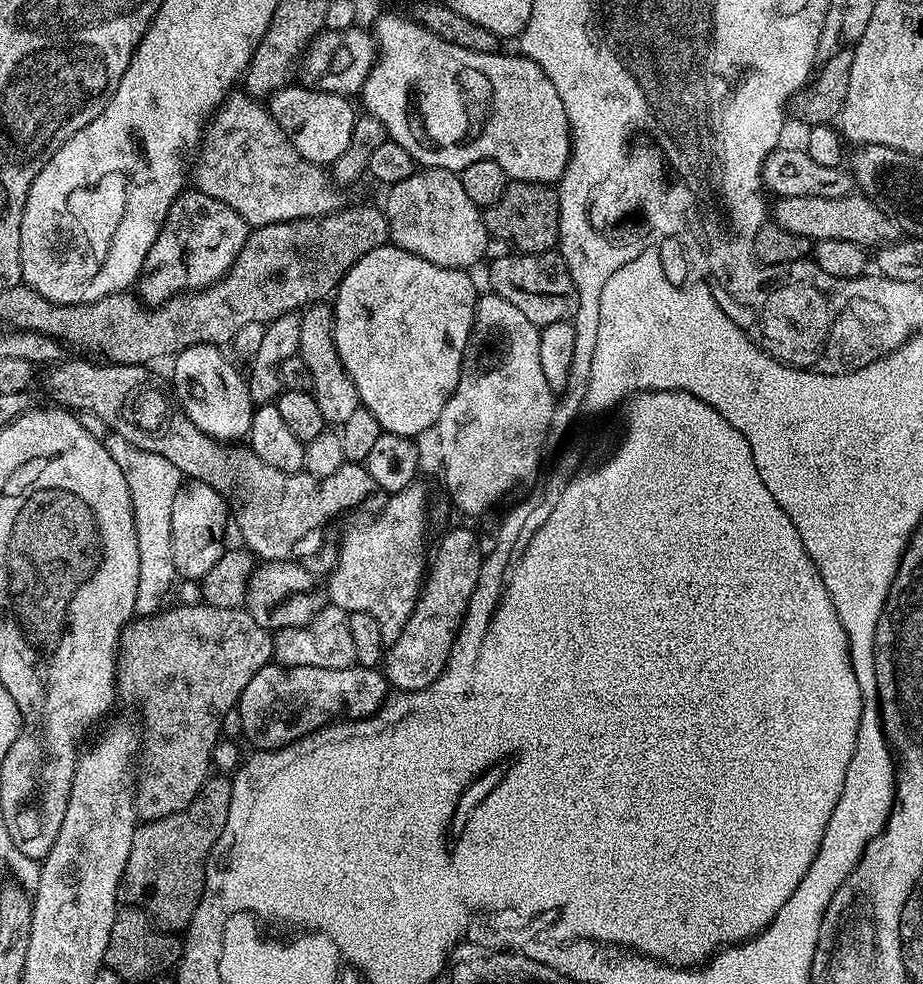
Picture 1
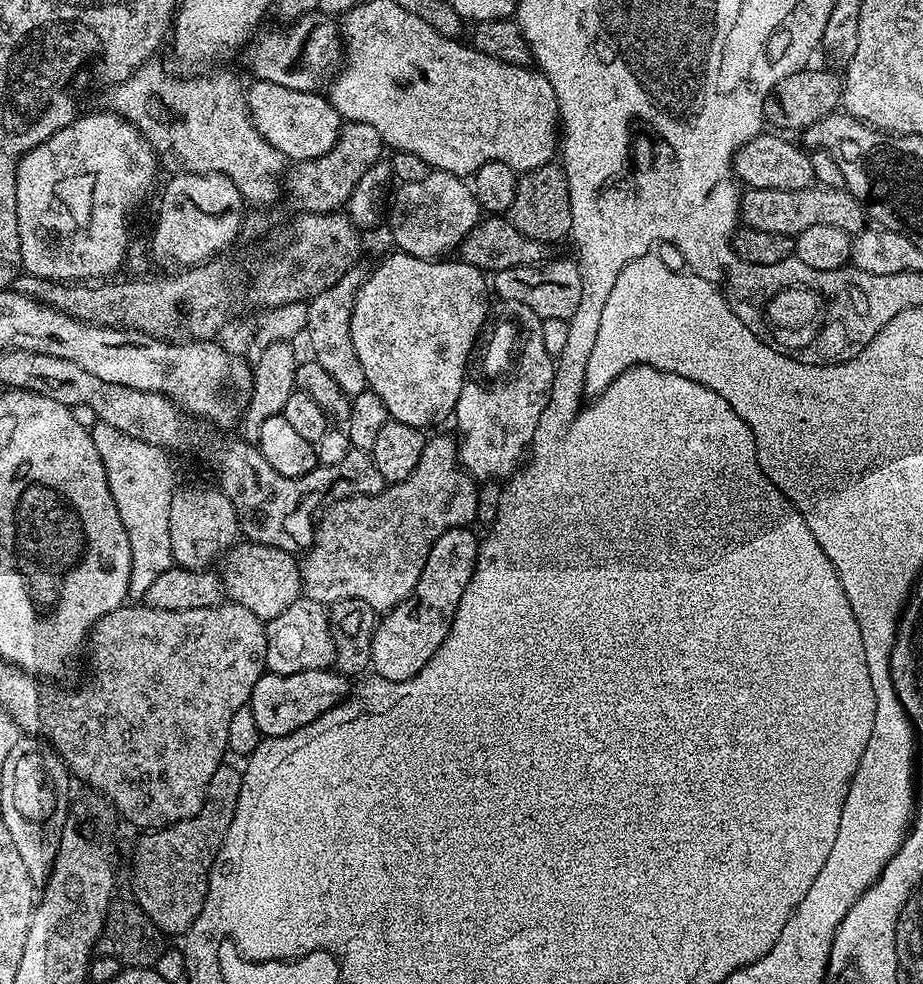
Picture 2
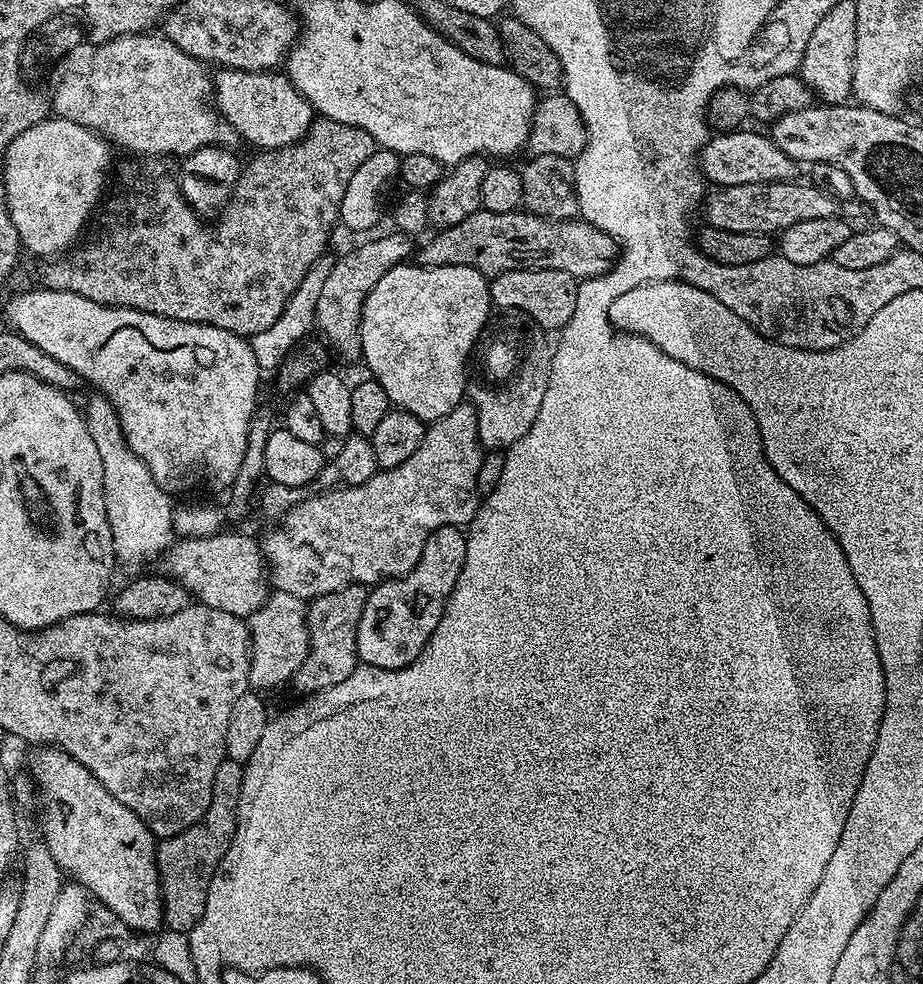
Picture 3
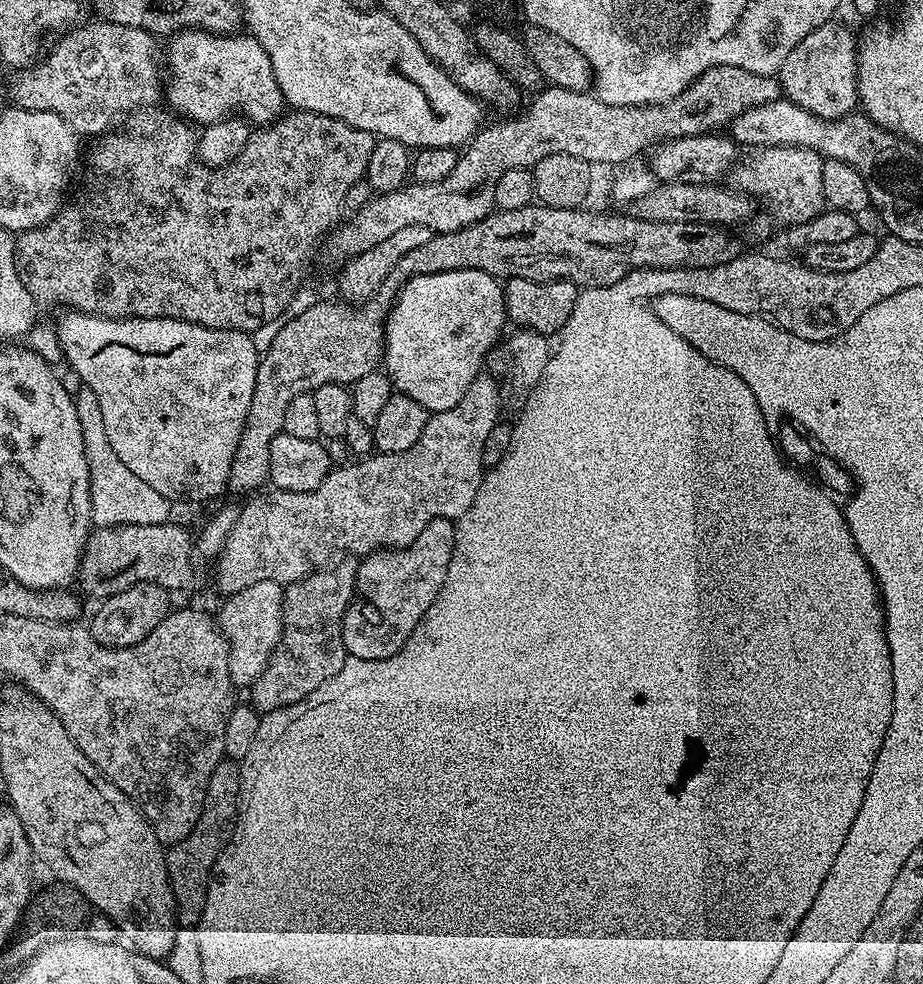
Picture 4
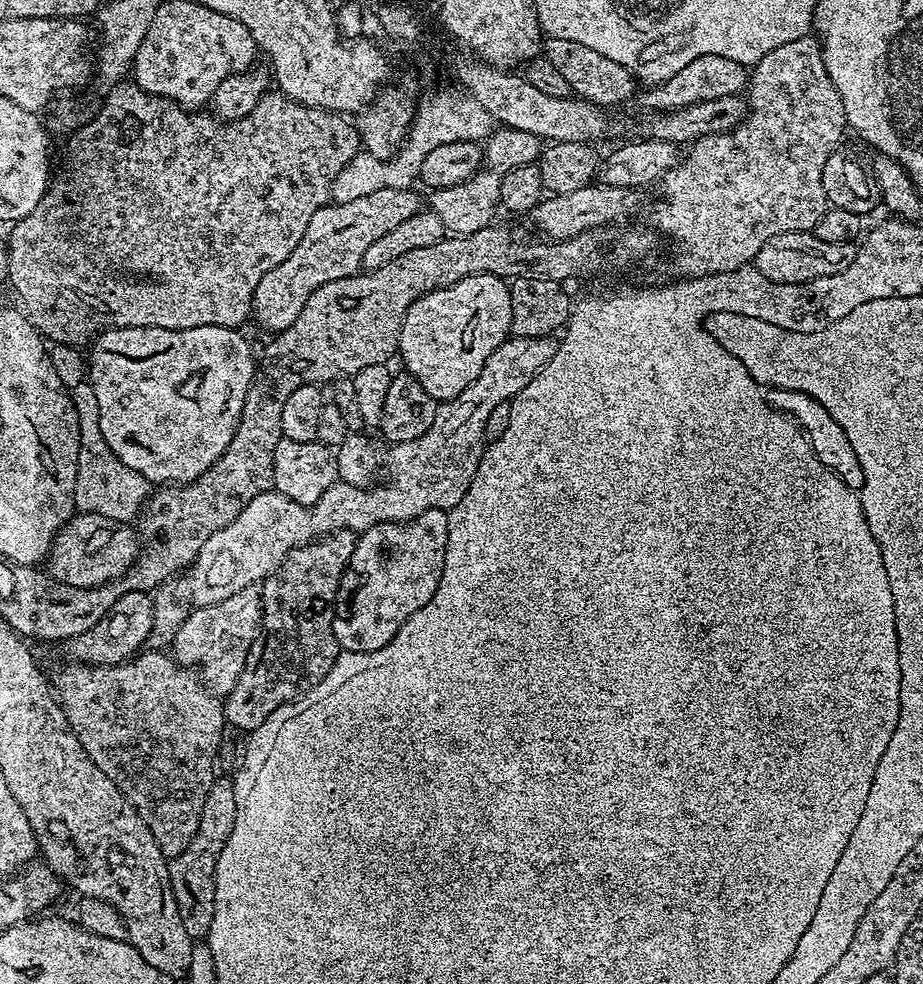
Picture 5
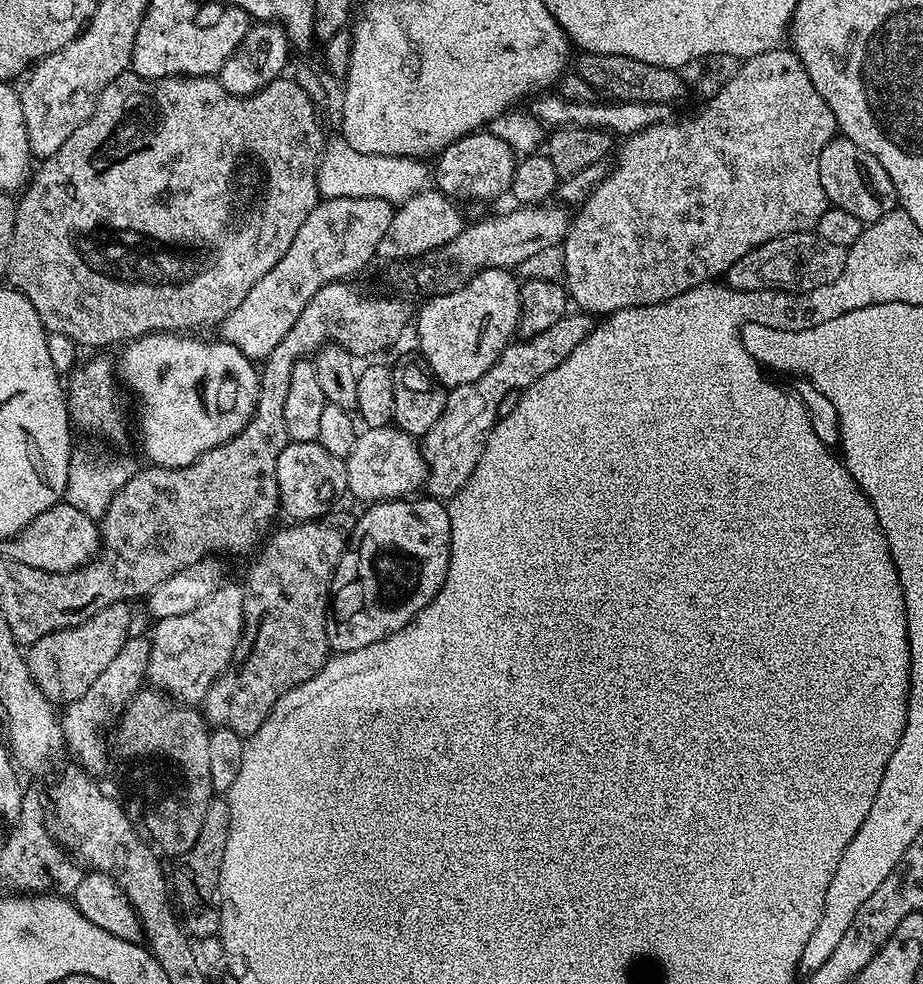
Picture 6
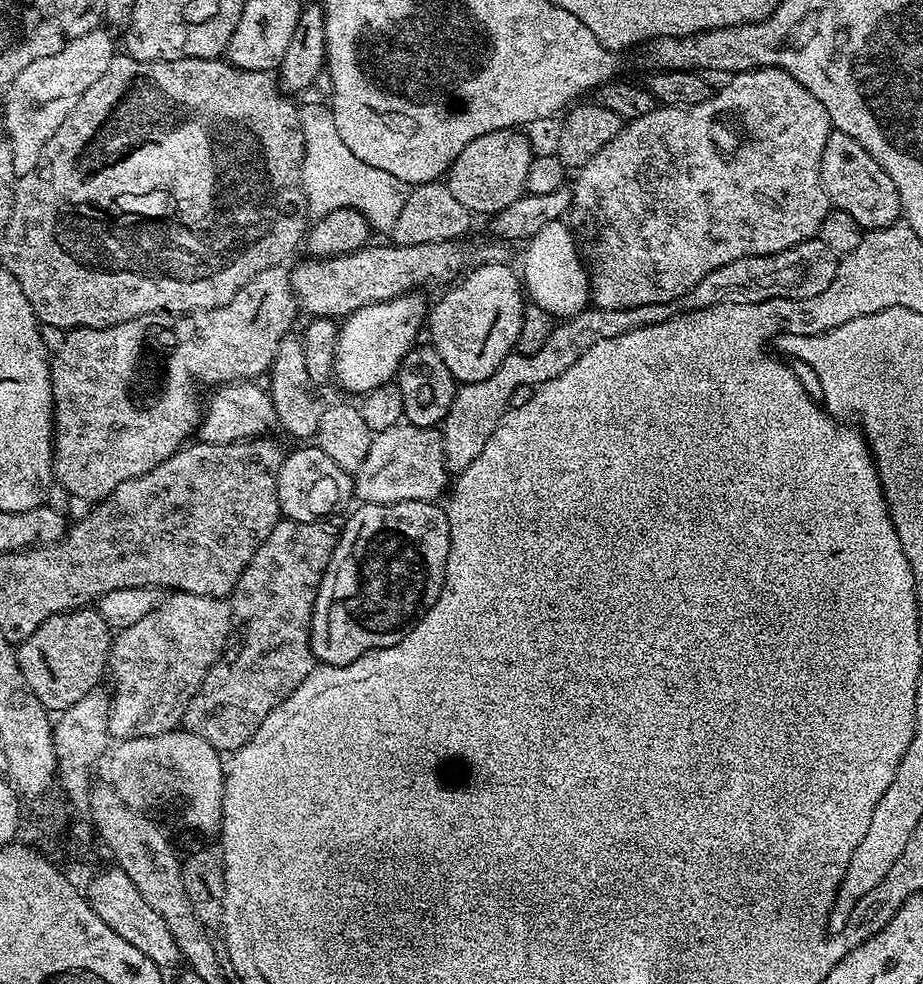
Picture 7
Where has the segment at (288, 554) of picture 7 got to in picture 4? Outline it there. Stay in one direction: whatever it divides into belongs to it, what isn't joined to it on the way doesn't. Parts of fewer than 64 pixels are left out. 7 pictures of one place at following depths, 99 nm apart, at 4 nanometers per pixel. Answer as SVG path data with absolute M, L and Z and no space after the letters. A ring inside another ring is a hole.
M340 558L285 587L284 632L280 635L280 645L269 658L266 670L250 685L257 713L302 702L318 686L339 677L345 660L349 659L343 644L343 620L357 592L357 567L355 559Z

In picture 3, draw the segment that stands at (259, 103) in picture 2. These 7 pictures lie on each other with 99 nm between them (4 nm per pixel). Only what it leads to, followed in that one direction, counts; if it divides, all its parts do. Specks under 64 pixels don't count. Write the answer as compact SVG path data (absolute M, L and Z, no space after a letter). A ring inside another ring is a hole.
M220 68L212 76L214 107L241 141L249 140L253 149L267 150L297 144L310 130L314 119L312 103L279 71L239 72Z

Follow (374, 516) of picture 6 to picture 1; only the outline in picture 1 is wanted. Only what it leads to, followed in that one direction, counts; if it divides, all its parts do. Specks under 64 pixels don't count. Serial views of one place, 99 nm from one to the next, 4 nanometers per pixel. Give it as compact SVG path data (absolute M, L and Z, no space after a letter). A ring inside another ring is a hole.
M452 528L440 540L436 557L431 557L420 595L402 634L389 645L384 659L384 674L397 691L413 692L436 684L456 641L457 631L467 615L468 599L482 577L482 557L478 535L468 528Z

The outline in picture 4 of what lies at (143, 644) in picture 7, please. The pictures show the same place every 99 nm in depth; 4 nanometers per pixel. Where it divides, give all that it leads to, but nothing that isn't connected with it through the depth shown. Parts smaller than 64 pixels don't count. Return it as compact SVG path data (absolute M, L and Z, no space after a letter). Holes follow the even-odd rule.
M276 580L254 582L254 586L246 586L246 590L238 590L233 596L223 602L224 609L218 615L218 623L224 630L228 640L230 654L230 676L237 689L244 690L256 681L266 670L268 660L280 645L280 635L284 632L284 589L285 585Z

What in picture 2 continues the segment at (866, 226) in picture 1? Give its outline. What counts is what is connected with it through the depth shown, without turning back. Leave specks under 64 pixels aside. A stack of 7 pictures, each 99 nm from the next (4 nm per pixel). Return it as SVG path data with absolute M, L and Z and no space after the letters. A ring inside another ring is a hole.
M813 186L806 190L748 188L740 197L739 223L744 228L770 234L786 234L793 238L810 226L838 226L838 230L855 234L866 227L866 213L863 204L855 200L845 187Z

